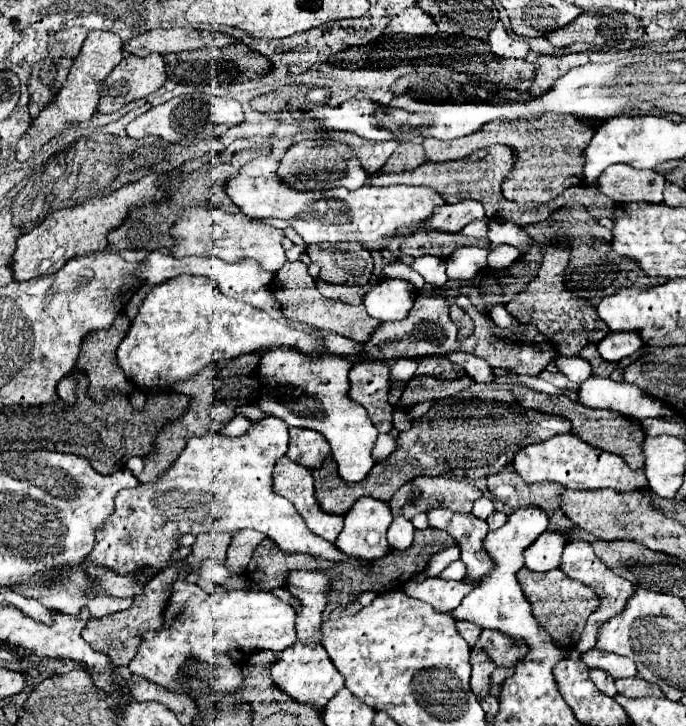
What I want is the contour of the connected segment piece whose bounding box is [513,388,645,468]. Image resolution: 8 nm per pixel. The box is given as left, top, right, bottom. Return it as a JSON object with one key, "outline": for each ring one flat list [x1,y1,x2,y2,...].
{"outline":[[515,388,513,394,517,396,519,404,521,406,527,406,527,408,535,408,535,410,541,410,541,412,547,412,547,414,561,414,565,418,571,420,571,432,575,436,579,436,581,440,585,440,587,444,595,446,595,448,601,448,601,450,607,450,607,452,613,452,613,454,619,454,625,458,625,462,631,466,631,468,643,468,643,454,641,454,641,442,643,442,643,436,645,432,641,430,639,424,627,420,627,416,621,416,617,412,611,412,611,410,593,410,593,408,585,408,577,402,573,402,569,396,561,394,561,396,551,396,551,394,545,394,545,392,537,392,537,390,531,390,531,388]]}

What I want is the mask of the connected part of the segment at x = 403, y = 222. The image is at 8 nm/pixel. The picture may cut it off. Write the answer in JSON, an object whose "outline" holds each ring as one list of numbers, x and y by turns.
{"outline":[[271,158,251,160,235,176,227,178,227,194,245,216,287,220,309,246,359,242,379,244,383,250,397,252,405,236,409,236,409,232,399,234,399,230,415,228,421,220,429,220,435,206,445,204,443,198,427,186,361,186,357,190,333,188,323,192,295,192,279,184,277,166,279,162]]}

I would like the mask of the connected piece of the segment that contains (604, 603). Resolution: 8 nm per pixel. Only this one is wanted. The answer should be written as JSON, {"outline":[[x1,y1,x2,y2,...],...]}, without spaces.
{"outline":[[569,540,569,542,565,544,565,550,563,550,563,558,561,558,561,566,559,566,559,568,561,568,569,578,573,578,573,580,577,580,577,582,593,588,593,590,597,592,599,600,601,600,597,612,593,612,593,614,589,616,589,620,587,620,587,624,585,624,585,630,581,632,581,636,579,636,579,640,577,640,577,644,575,644,575,650,587,652,587,650,591,650,591,648,595,646,597,624,599,624,599,622,605,622,607,618,611,618,611,616,615,616,615,614,619,614,619,612,623,610,623,606,625,606,625,600,635,592,635,586,629,584,629,580,619,578,617,574,613,574,613,572,595,556,593,546,589,546,589,542,585,542,585,540]]}

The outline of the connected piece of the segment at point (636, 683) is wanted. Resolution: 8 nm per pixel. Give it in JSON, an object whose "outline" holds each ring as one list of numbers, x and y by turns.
{"outline":[[617,678,615,680,617,692,625,698,641,698,641,696,661,696,661,688,655,688,655,684,649,684,641,678]]}

